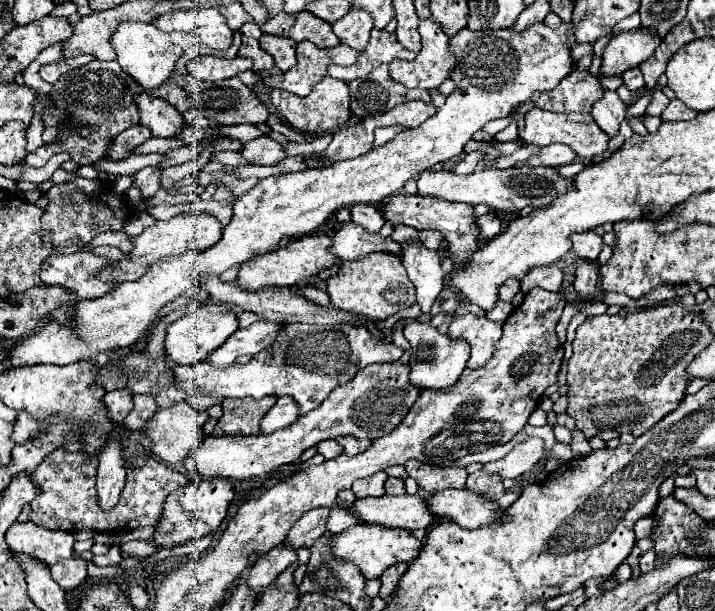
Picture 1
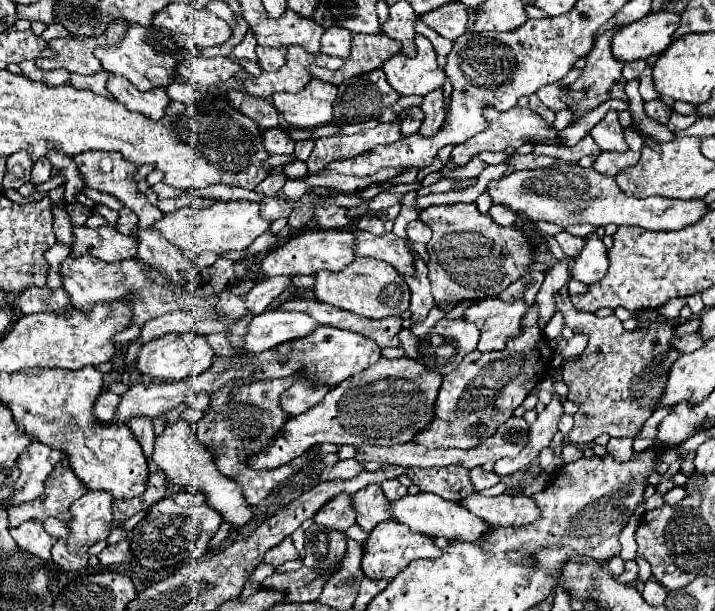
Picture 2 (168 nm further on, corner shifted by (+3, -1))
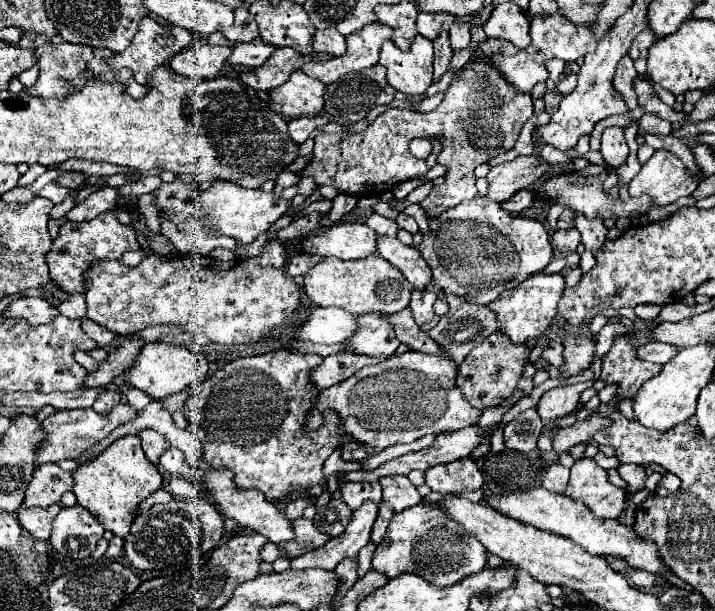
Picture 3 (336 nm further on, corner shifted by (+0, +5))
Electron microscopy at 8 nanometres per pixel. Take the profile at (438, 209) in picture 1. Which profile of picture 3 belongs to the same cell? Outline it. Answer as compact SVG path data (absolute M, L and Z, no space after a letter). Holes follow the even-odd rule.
M475 196L428 222L429 232L423 235L419 250L433 270L435 292L455 294L477 306L489 304L503 290L543 270L553 256L549 234L539 220L513 216L491 198Z

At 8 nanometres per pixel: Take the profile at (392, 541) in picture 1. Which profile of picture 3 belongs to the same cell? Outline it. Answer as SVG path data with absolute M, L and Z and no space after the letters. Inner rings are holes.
M421 502L393 514L385 540L377 544L371 566L387 578L415 572L435 584L455 584L463 576L479 572L487 564L487 554L489 552L479 544L479 540L475 540L475 536L467 536L467 532L463 532L463 528L453 520L447 520L439 508L431 508L429 502Z

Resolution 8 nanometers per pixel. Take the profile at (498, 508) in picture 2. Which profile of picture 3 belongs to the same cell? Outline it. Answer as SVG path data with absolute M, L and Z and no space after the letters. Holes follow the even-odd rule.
M529 488L529 490L521 490L521 492L509 492L509 494L489 494L485 498L485 504L491 506L493 510L499 510L501 514L505 514L509 518L523 522L523 524L571 538L581 548L585 548L589 554L601 554L601 556L619 554L629 562L631 568L647 570L657 576L663 572L669 572L669 568L665 568L663 562L659 560L657 548L653 542L641 540L633 532L633 528L629 528L617 520L601 520L601 518L591 516L591 512L587 510L587 506L583 506L583 502L571 500L565 494L553 494L545 488Z

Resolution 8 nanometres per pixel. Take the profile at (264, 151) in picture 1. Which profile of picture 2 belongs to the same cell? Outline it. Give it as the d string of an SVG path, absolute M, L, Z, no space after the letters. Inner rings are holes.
M284 126L264 130L264 146L270 154L292 154L294 152L294 140L288 136Z

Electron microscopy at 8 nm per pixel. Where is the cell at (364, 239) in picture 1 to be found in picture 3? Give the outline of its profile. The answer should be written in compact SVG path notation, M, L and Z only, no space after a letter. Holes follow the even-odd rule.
M377 238L377 254L391 262L409 282L413 288L425 288L431 280L431 268L421 258L419 250L413 246L403 244L399 238Z

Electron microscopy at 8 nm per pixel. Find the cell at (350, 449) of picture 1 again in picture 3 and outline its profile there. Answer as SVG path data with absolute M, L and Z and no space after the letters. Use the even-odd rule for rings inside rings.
M529 408L521 414L517 414L503 430L505 448L517 450L517 452L531 452L537 448L537 438L543 430L543 422L539 420L539 414L535 408Z

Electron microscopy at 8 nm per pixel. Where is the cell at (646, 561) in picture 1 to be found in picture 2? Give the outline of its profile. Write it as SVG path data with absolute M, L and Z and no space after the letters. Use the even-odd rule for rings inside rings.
M628 560L624 562L624 572L618 576L622 582L626 584L632 584L636 578L638 578L638 564L634 560Z

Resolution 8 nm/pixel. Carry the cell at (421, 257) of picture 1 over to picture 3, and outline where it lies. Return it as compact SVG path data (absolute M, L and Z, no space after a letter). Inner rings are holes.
M429 282L425 290L413 290L409 308L411 308L413 318L415 318L415 322L419 326L425 324L425 322L429 322L435 316L435 312L433 312L435 300L437 300L437 294L433 292L433 282Z

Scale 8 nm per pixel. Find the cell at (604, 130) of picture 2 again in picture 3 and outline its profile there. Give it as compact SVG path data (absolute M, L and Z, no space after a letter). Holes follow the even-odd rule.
M613 126L613 128L603 130L601 154L603 154L603 160L611 166L621 166L627 160L629 146L625 142L625 130L623 128Z

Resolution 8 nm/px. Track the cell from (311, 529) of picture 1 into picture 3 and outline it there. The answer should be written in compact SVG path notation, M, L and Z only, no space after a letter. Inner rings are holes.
M345 484L341 488L341 500L351 508L357 510L361 508L363 502L371 500L375 504L379 504L381 498L381 488L379 484Z

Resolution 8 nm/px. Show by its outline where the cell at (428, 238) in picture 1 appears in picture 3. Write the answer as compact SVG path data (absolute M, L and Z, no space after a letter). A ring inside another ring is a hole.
M403 212L397 216L397 226L399 228L403 228L403 230L407 230L407 232L411 232L411 234L417 234L419 232L419 226L417 226L417 222L411 218L411 216L405 216Z

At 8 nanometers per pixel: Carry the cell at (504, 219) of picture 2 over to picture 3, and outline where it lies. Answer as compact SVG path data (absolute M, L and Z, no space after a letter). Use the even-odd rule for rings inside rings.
M519 190L515 196L511 196L511 200L505 200L501 206L503 206L503 210L507 210L511 214L521 214L521 210L531 206L531 202L533 202L533 192Z

